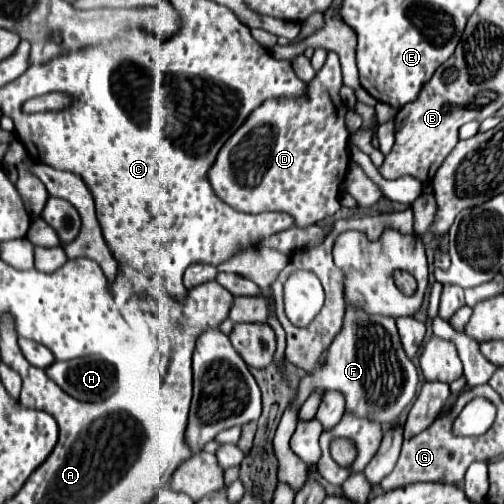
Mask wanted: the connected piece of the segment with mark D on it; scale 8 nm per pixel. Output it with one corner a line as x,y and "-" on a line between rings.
329,51
325,65
315,77
307,83
309,93
305,97
281,97
265,101
259,105
247,121
227,139
221,147
215,165
209,171
209,181
227,205
243,213
261,213
261,211
283,211
295,219
297,227
311,227
341,209
339,203
339,183
345,179
349,165
349,131
345,125
347,105
339,97
343,85
341,65
337,53

